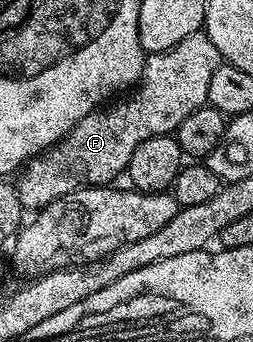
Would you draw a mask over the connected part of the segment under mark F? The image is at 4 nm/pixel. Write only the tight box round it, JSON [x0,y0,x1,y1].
[16,31,219,211]

